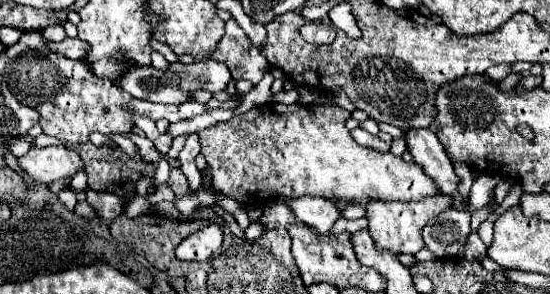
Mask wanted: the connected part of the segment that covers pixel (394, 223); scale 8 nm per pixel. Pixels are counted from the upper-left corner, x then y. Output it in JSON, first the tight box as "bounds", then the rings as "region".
{"bounds":[366,194,452,254],"region":[[[444,194],[424,198],[418,202],[380,202],[380,200],[368,202],[366,220],[368,220],[368,232],[376,244],[376,250],[388,250],[392,254],[416,254],[418,250],[424,248],[422,228],[426,226],[426,222],[450,206],[452,206],[452,200]]]}

